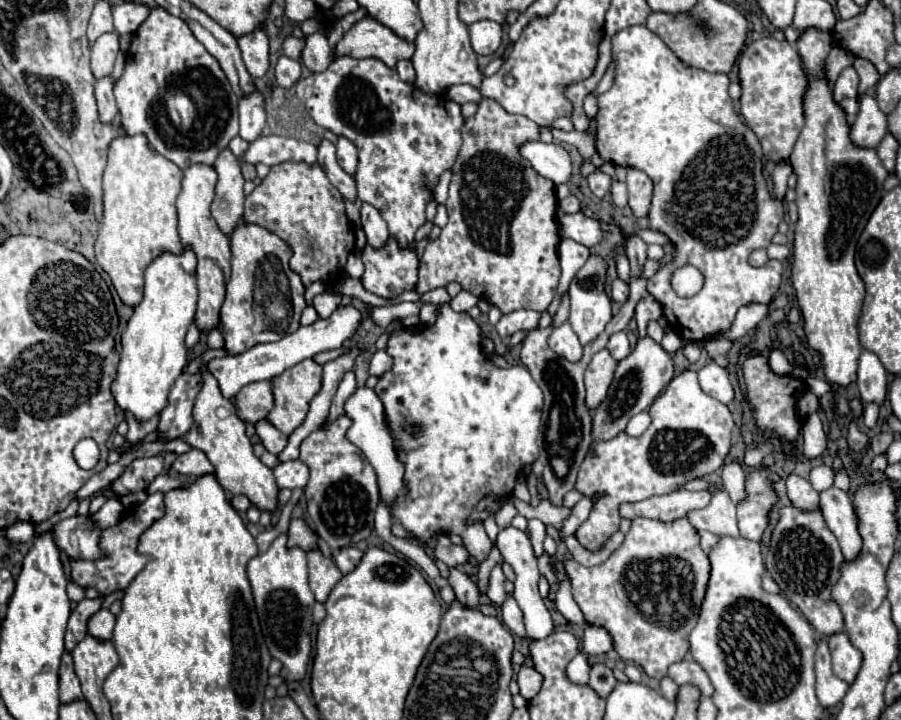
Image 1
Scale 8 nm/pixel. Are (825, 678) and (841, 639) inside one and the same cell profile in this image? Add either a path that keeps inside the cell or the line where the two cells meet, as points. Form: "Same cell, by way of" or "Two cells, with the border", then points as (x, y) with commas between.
Two cells, with the border (826, 638), (829, 644), (829, 651), (831, 654), (832, 668), (834, 674), (836, 674), (838, 678), (844, 680), (844, 682), (847, 682), (849, 685)

